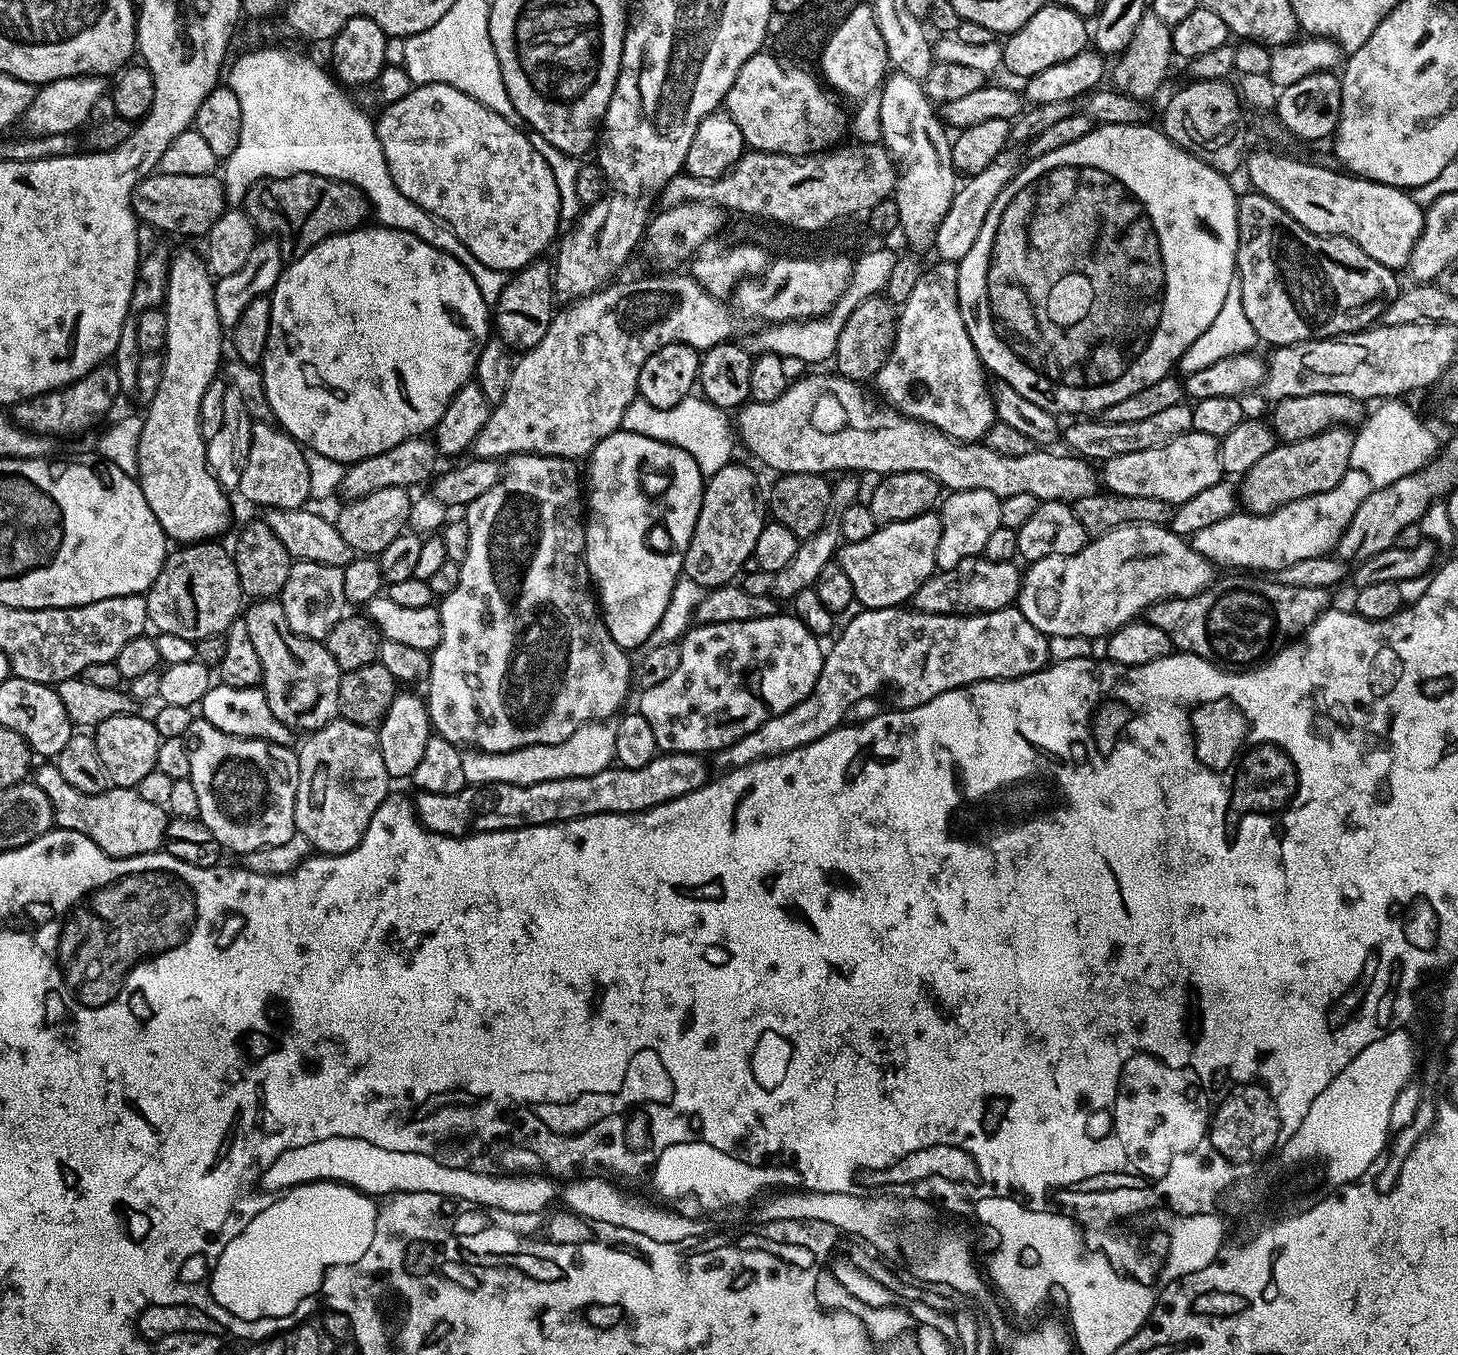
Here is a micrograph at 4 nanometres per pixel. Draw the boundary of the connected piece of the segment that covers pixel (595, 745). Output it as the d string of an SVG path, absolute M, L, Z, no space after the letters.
M594 720L584 724L570 738L553 744L535 744L509 752L482 752L479 750L462 751L462 771L466 773L466 785L497 784L533 784L550 782L554 778L586 778L602 770L613 767L615 723L608 720Z

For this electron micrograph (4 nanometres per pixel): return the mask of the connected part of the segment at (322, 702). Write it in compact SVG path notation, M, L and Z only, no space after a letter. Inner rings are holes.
M257 599L248 605L242 618L262 662L262 691L274 718L300 734L314 733L332 723L340 716L338 686L342 673L328 647L319 640L294 634L279 599Z

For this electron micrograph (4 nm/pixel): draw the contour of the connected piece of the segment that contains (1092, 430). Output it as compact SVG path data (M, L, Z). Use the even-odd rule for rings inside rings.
M1181 402L1178 406L1169 406L1159 414L1153 414L1142 422L1106 422L1099 418L1080 418L1077 424L1063 429L1063 443L1068 443L1069 453L1083 456L1089 462L1103 462L1118 454L1130 454L1138 450L1150 450L1193 431L1192 408Z

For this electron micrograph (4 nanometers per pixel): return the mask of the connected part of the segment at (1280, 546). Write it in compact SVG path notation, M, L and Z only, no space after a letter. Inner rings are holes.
M1349 468L1342 482L1334 486L1334 490L1322 490L1322 494L1310 494L1306 498L1298 498L1273 512L1257 514L1247 510L1237 510L1233 516L1222 518L1222 522L1213 522L1190 537L1190 543L1198 554L1205 556L1211 564L1223 566L1228 570L1257 570L1262 574L1279 574L1286 566L1294 566L1294 562L1302 562L1302 558L1318 558L1327 556L1335 549L1346 526L1350 526L1350 518L1362 502L1372 493L1370 478L1358 470Z

